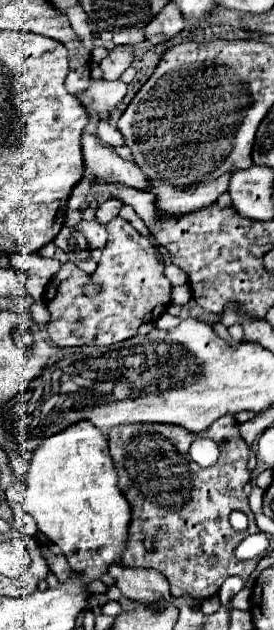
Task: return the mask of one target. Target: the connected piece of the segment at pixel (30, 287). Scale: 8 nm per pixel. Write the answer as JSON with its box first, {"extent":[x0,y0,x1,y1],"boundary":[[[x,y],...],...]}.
{"extent":[26,276,48,300],"boundary":[[[28,276],[28,278],[26,278],[26,290],[28,290],[28,294],[30,294],[34,300],[40,300],[42,294],[44,294],[46,282],[48,282],[48,280],[44,280],[44,278]]]}

